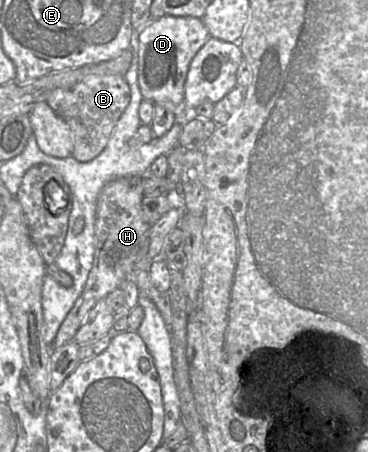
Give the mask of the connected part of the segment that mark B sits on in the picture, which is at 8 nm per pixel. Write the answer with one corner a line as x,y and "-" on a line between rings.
90,75
71,88
53,90
46,103
66,121
72,131
71,156
80,162
87,162
103,151
130,99
130,87
123,76

